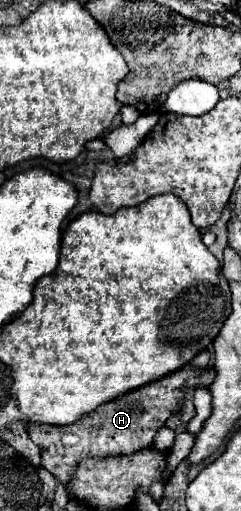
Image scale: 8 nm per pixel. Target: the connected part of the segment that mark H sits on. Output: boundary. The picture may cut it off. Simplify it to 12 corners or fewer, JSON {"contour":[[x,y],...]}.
{"contour":[[192,364],[66,426],[28,424],[42,468],[68,486],[80,460],[148,448],[186,392]]}

